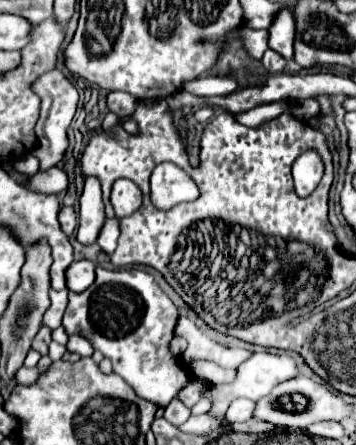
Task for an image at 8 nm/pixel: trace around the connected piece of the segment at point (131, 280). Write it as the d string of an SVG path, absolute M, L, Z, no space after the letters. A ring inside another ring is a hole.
M96 266L94 284L82 294L70 294L62 326L68 334L86 336L94 350L110 358L114 372L122 376L140 398L164 408L190 382L188 372L180 366L180 358L168 350L176 320L178 310L174 302L160 290L150 274Z

